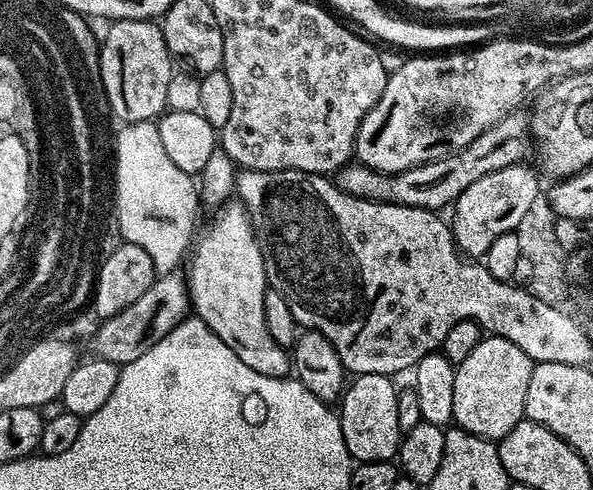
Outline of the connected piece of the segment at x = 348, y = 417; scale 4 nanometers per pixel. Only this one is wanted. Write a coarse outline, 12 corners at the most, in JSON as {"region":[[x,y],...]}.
{"region":[[359,373],[340,398],[358,463],[394,461],[404,426],[384,373]]}

